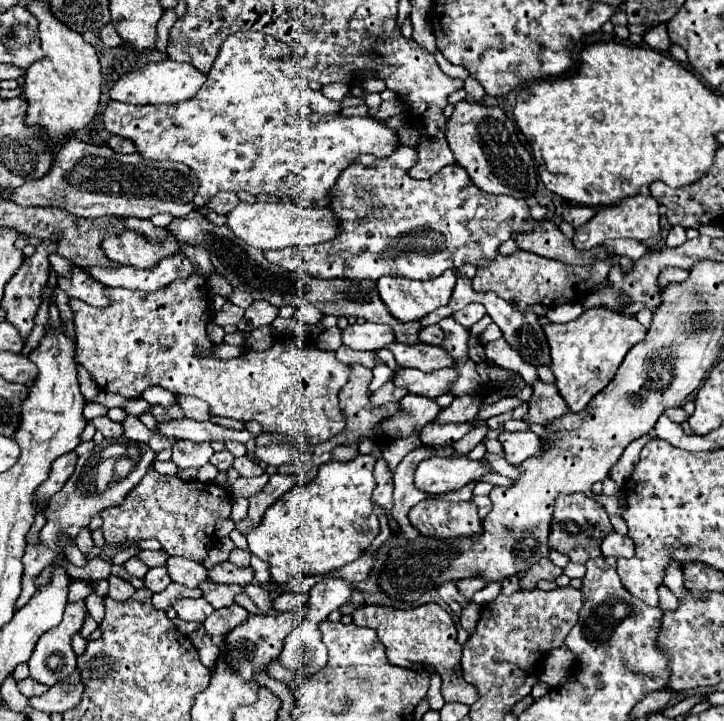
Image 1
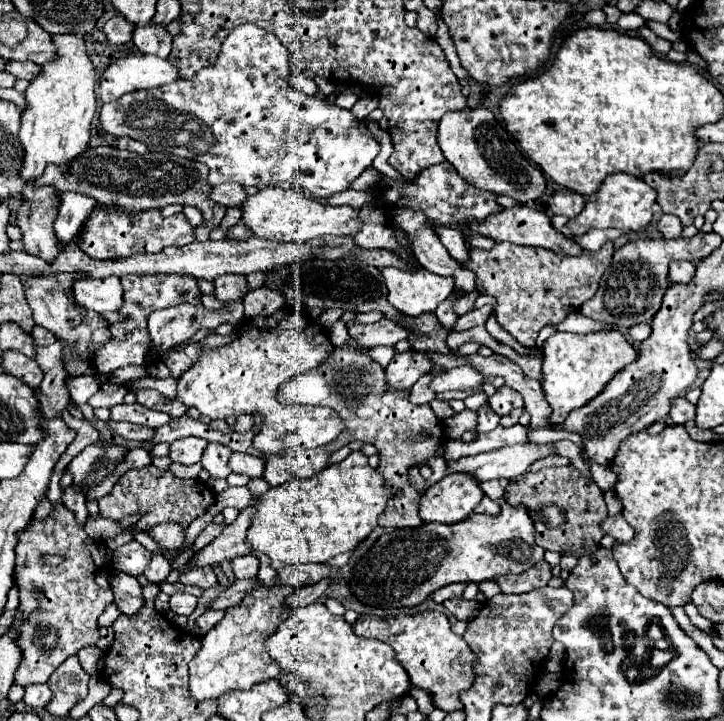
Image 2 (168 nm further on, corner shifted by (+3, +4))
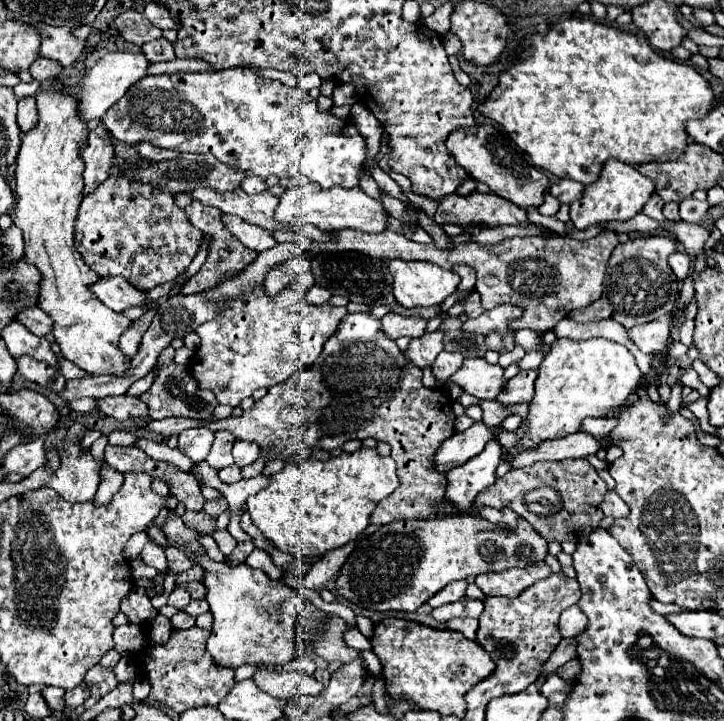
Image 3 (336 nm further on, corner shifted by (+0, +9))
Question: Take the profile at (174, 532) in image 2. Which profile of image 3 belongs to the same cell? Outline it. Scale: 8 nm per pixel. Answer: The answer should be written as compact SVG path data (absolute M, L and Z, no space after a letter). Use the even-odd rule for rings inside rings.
M185 511L183 515L185 519L185 525L189 525L189 529L195 529L195 533L203 535L203 533L213 533L213 527L215 527L215 519L211 515L207 515L205 511Z

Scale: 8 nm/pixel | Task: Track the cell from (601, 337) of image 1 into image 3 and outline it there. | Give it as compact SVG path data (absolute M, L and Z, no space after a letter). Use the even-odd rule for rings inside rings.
M557 339L543 363L539 365L535 379L535 397L529 405L529 427L525 437L519 441L523 449L535 447L545 439L565 437L575 433L585 417L605 417L613 409L621 407L625 399L635 393L641 371L635 357L623 347L609 339Z

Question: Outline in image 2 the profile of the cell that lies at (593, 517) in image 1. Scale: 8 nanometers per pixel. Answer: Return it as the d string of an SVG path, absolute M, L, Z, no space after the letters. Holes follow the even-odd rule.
M572 464L542 468L538 472L524 474L520 480L508 482L504 500L512 506L524 504L528 508L536 530L534 542L544 550L580 558L600 546L600 538L604 536L600 522L608 516L602 490L592 478L580 474Z

